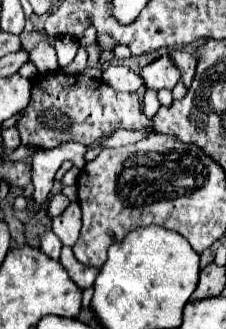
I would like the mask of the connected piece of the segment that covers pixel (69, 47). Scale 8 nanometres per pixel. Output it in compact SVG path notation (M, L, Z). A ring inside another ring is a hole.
M60 36L56 38L54 42L54 48L58 52L58 64L60 66L66 66L74 60L76 56L76 50L78 50L78 42L74 38L68 38L68 36Z

